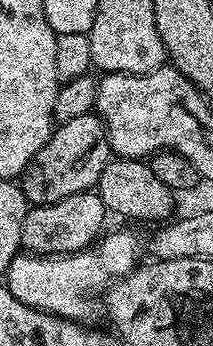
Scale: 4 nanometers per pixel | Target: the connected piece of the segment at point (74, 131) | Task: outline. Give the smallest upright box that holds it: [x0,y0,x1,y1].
[19,111,110,206]

